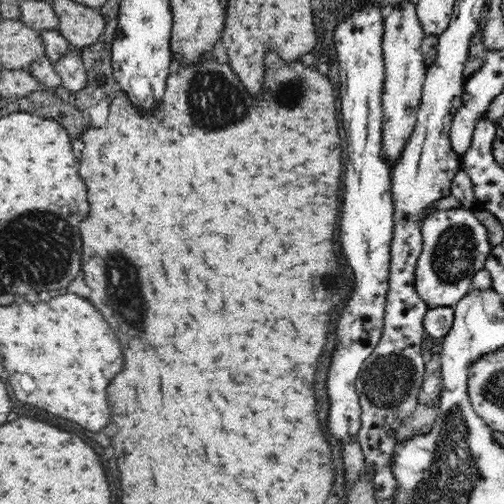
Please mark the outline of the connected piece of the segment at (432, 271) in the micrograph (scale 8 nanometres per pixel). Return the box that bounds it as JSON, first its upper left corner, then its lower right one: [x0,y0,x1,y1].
[414,208,493,307]

